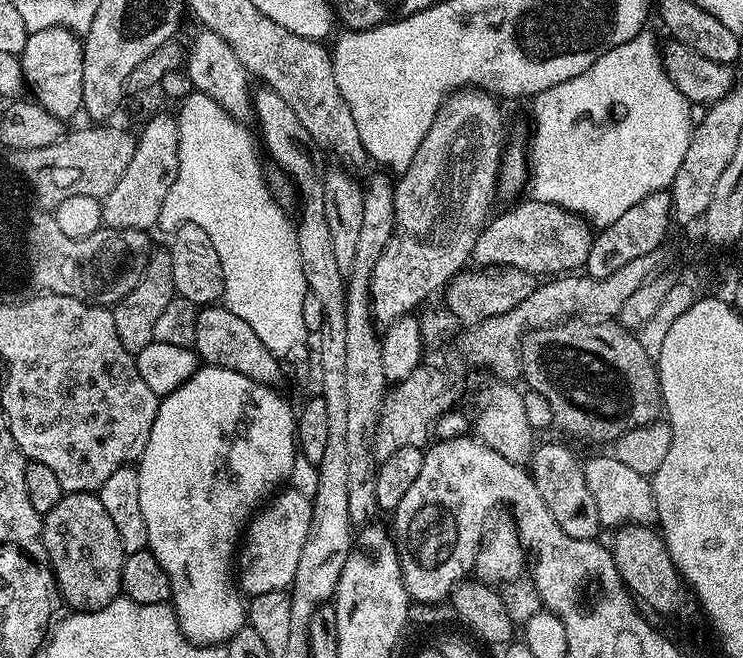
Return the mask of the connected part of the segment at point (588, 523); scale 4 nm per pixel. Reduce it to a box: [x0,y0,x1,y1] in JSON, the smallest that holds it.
[530,444,602,540]

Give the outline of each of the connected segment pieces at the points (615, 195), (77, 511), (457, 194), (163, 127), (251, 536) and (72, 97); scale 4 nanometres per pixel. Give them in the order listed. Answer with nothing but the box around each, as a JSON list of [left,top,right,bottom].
[[531,34,694,229],[42,492,126,612],[368,90,504,326],[102,112,180,232],[238,492,312,597],[19,28,84,121]]

